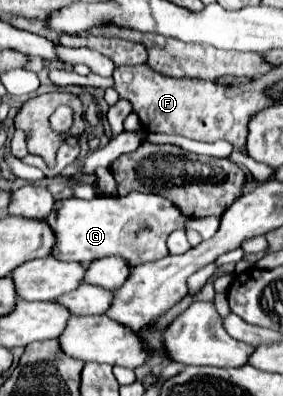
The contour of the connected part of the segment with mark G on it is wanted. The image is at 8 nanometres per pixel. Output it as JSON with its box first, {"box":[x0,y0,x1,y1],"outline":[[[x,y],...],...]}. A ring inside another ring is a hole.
{"box":[45,193,187,267],"outline":[[[129,193],[127,197],[95,197],[89,201],[83,199],[63,199],[57,201],[49,217],[45,219],[53,233],[57,235],[57,243],[53,245],[51,255],[61,261],[77,261],[77,263],[91,263],[93,259],[101,257],[121,257],[129,267],[157,261],[165,257],[167,251],[167,237],[175,229],[183,229],[187,217],[173,207],[161,195],[153,193]]]}

